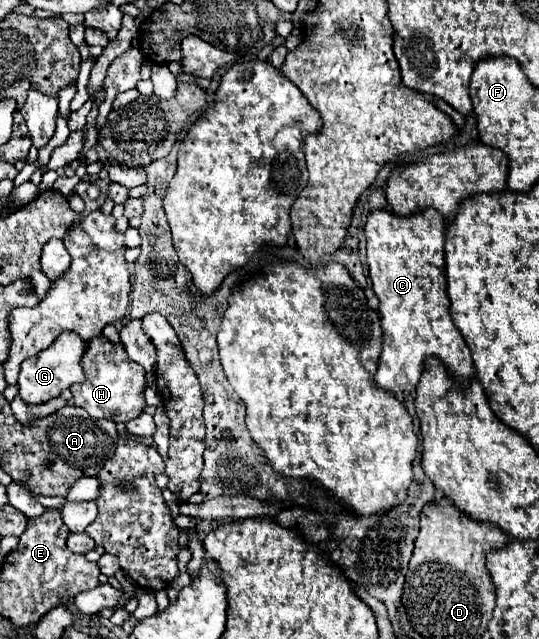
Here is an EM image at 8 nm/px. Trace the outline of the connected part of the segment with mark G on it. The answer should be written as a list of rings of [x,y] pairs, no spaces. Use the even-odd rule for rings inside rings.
[[[62,332],[58,336],[56,344],[52,344],[52,348],[46,348],[44,352],[40,352],[40,356],[32,356],[32,358],[24,360],[22,370],[20,370],[20,380],[18,380],[20,398],[26,404],[44,404],[44,402],[60,396],[60,392],[64,388],[84,382],[84,370],[80,364],[84,346],[86,346],[86,342],[82,342],[80,336],[76,336],[74,332]]]

